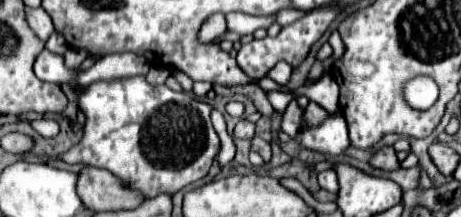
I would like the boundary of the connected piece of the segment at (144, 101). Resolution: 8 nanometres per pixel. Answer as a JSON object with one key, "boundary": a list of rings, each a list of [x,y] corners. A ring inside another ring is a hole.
{"boundary":[[[123,77],[119,81],[99,81],[99,83],[93,83],[89,87],[85,87],[79,95],[79,107],[81,111],[85,113],[87,121],[85,121],[85,133],[83,133],[83,139],[69,151],[57,155],[57,159],[65,161],[65,163],[83,163],[83,165],[93,165],[93,167],[99,167],[99,169],[107,169],[109,173],[113,173],[115,177],[119,177],[129,189],[133,191],[141,191],[145,195],[145,199],[153,199],[155,195],[161,195],[161,193],[167,193],[167,195],[175,195],[177,191],[181,191],[183,187],[207,177],[211,165],[213,165],[213,159],[219,151],[219,137],[211,125],[211,105],[207,103],[201,103],[201,101],[195,101],[193,97],[189,97],[187,93],[175,93],[171,91],[169,87],[161,85],[161,87],[153,87],[145,81],[145,77]]]}

